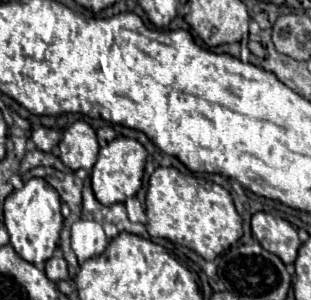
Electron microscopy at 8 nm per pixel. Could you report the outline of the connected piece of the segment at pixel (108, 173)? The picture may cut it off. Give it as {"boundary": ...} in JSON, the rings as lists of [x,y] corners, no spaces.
{"boundary":[[[118,136],[110,144],[100,148],[98,160],[90,174],[92,190],[94,190],[98,202],[110,206],[110,204],[118,204],[118,202],[124,202],[126,198],[134,196],[142,186],[144,164],[146,164],[146,148],[138,140]]]}

